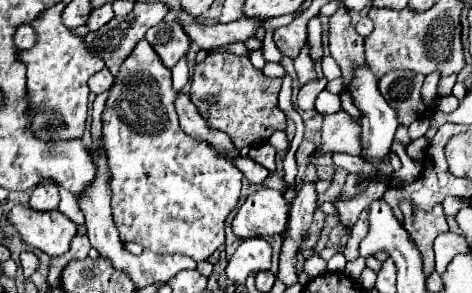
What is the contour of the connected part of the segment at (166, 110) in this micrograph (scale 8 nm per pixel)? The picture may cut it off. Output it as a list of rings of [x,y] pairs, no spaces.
[[[142,39],[132,55],[122,63],[114,91],[102,113],[102,135],[106,141],[108,165],[112,171],[112,209],[122,241],[140,243],[146,251],[158,255],[182,253],[196,262],[208,257],[224,245],[224,221],[238,205],[242,189],[242,171],[222,159],[208,143],[188,137],[178,123],[174,109],[176,93],[172,89],[172,73],[160,63],[156,51]]]

